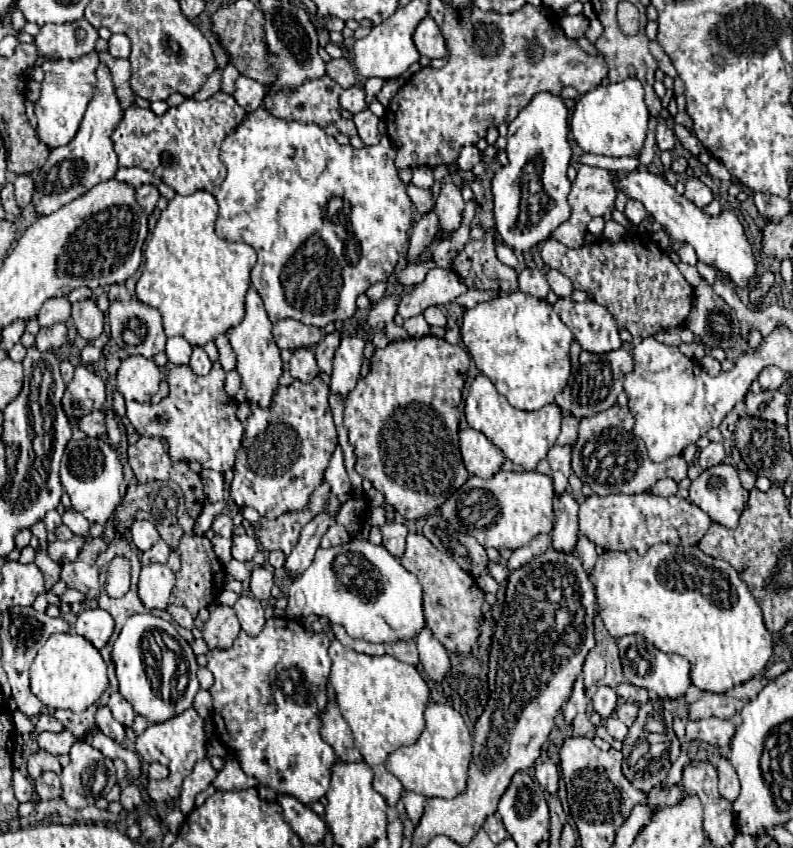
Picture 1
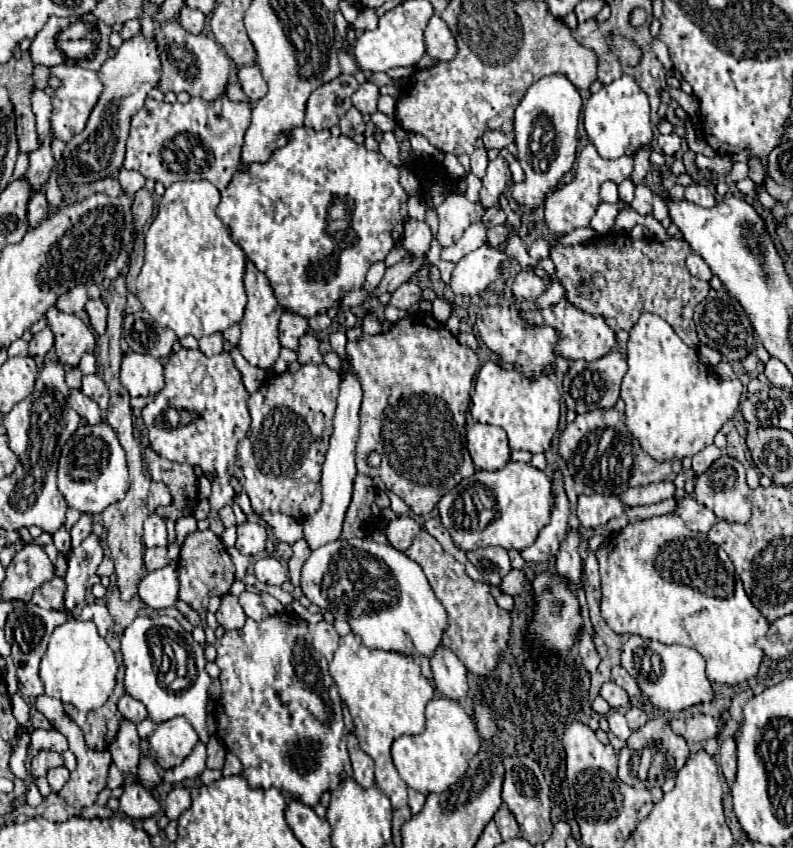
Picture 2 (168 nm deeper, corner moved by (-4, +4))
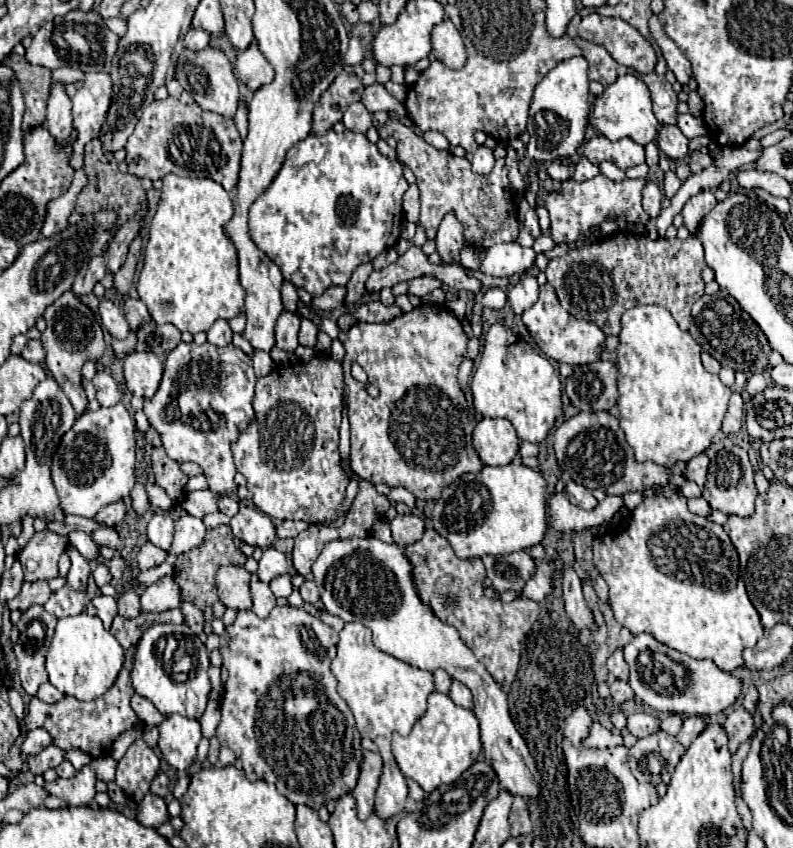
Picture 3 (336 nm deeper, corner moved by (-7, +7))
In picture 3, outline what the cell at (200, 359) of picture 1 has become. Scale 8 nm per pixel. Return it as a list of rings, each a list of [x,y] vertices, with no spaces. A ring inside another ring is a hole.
[[[218,319],[218,321],[210,327],[210,331],[208,331],[208,341],[210,341],[212,345],[216,345],[216,347],[226,347],[226,345],[230,345],[230,343],[232,343],[232,331],[230,331],[230,327],[228,327],[228,321]]]

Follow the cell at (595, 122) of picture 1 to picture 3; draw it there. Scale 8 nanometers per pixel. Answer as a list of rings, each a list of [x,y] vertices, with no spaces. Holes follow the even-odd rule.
[[[622,75],[612,85],[604,89],[602,95],[594,101],[594,123],[596,129],[608,137],[610,141],[618,141],[622,137],[630,137],[640,145],[648,145],[656,139],[658,133],[658,121],[652,113],[652,101],[648,87],[634,75]]]

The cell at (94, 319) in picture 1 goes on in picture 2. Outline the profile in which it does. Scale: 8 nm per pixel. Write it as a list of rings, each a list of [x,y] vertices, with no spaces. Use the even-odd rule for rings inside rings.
[[[89,300],[87,306],[85,306],[85,310],[89,314],[89,320],[91,320],[93,330],[99,336],[105,334],[105,328],[107,328],[107,306],[101,300]]]

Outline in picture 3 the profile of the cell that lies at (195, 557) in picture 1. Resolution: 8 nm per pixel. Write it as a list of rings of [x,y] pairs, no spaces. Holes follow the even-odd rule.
[[[218,525],[216,529],[210,529],[204,537],[204,541],[190,549],[188,553],[182,553],[178,555],[178,561],[176,561],[176,567],[174,567],[174,579],[176,583],[180,585],[180,593],[182,593],[182,601],[190,601],[194,603],[206,617],[206,623],[204,623],[204,633],[210,635],[212,633],[212,603],[218,599],[216,595],[216,571],[218,567],[224,567],[224,565],[244,565],[246,563],[246,557],[236,549],[234,545],[234,535],[230,531],[228,525]]]

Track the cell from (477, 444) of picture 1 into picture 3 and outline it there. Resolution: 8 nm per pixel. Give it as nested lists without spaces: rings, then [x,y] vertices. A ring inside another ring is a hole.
[[[482,419],[474,429],[474,449],[484,465],[508,465],[518,455],[518,443],[508,419]]]

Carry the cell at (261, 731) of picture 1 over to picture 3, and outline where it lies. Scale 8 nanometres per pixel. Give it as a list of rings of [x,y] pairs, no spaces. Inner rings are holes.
[[[274,607],[274,611],[270,613],[268,619],[260,619],[256,617],[256,613],[238,613],[236,621],[226,627],[226,631],[220,635],[220,653],[222,653],[222,661],[224,667],[228,669],[230,677],[224,685],[224,693],[220,700],[221,719],[218,729],[216,729],[216,737],[220,741],[220,745],[232,749],[238,757],[238,761],[242,763],[242,769],[246,773],[246,777],[250,781],[266,781],[266,783],[274,783],[276,789],[288,797],[294,805],[308,805],[310,809],[318,811],[322,805],[326,805],[332,799],[338,799],[344,793],[350,793],[356,787],[356,779],[358,779],[358,769],[360,769],[360,735],[352,717],[350,707],[346,705],[346,701],[338,695],[336,691],[336,677],[330,673],[330,661],[336,655],[336,643],[338,643],[338,633],[328,627],[326,623],[322,623],[320,619],[308,615],[304,609],[296,609],[296,607]]]

